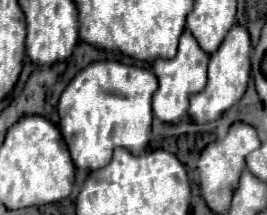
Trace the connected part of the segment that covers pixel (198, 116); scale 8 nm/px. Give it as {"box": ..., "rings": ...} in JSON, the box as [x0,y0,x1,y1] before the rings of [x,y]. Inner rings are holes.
{"box":[189,24,251,124],"rings":[[[235,24],[229,34],[225,36],[223,44],[219,46],[221,50],[213,52],[209,58],[209,68],[207,68],[207,86],[203,92],[191,96],[191,106],[189,106],[189,116],[195,124],[207,124],[207,122],[215,122],[223,116],[225,110],[229,110],[233,104],[237,104],[241,100],[241,96],[247,90],[247,82],[249,82],[249,72],[251,72],[251,62],[249,62],[249,54],[251,54],[251,40],[249,40],[249,32],[245,32],[245,28],[241,28],[239,24]]]}

